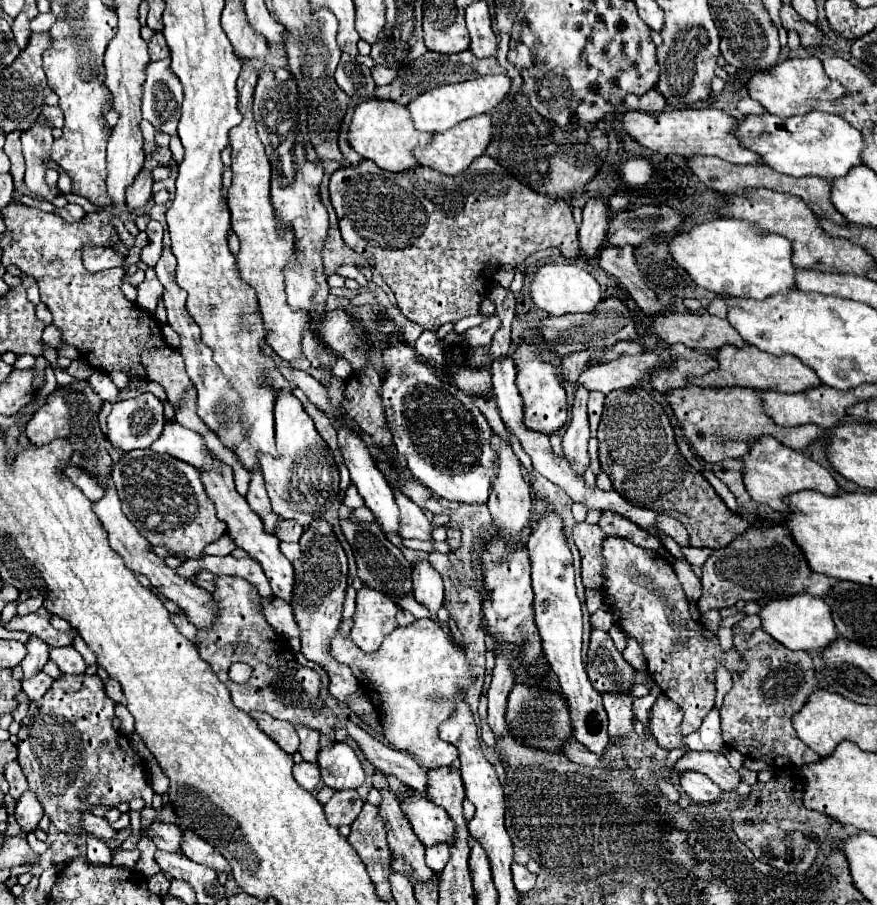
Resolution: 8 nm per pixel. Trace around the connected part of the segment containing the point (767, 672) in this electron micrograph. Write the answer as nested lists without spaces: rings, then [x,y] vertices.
[[[762,629],[748,633],[746,637],[736,637],[734,647],[742,659],[746,659],[748,667],[744,673],[732,675],[734,685],[726,693],[720,709],[722,739],[726,747],[736,749],[744,757],[762,759],[768,765],[778,767],[800,767],[818,761],[820,755],[798,739],[790,721],[792,715],[802,709],[808,695],[818,689],[810,655],[804,651],[786,649]]]

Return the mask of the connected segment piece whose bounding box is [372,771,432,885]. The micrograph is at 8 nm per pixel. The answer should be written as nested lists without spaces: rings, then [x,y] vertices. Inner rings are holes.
[[[376,771],[374,777],[372,777],[372,785],[382,793],[382,803],[378,805],[378,813],[384,821],[384,827],[386,827],[386,835],[388,835],[388,847],[390,847],[390,853],[392,853],[392,869],[396,873],[402,873],[412,885],[416,883],[424,883],[424,881],[430,881],[432,879],[432,871],[426,867],[424,863],[424,845],[420,843],[420,839],[416,837],[416,833],[412,831],[412,825],[408,823],[406,815],[402,813],[400,809],[400,799],[390,793],[388,789],[388,781],[384,777],[382,771]]]

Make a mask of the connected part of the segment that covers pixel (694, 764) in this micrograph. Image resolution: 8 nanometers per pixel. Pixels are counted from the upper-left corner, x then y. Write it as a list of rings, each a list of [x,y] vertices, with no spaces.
[[[688,751],[684,757],[680,757],[674,767],[674,771],[700,771],[708,775],[720,789],[724,791],[736,791],[740,785],[740,775],[734,771],[728,763],[728,759],[722,753],[716,751]]]

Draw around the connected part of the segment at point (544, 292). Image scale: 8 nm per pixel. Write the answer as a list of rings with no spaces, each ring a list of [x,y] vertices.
[[[570,261],[540,265],[534,279],[530,281],[530,297],[548,315],[592,313],[592,309],[602,301],[600,285],[594,279],[594,275],[588,273],[584,267],[580,267],[576,263],[570,263]]]

